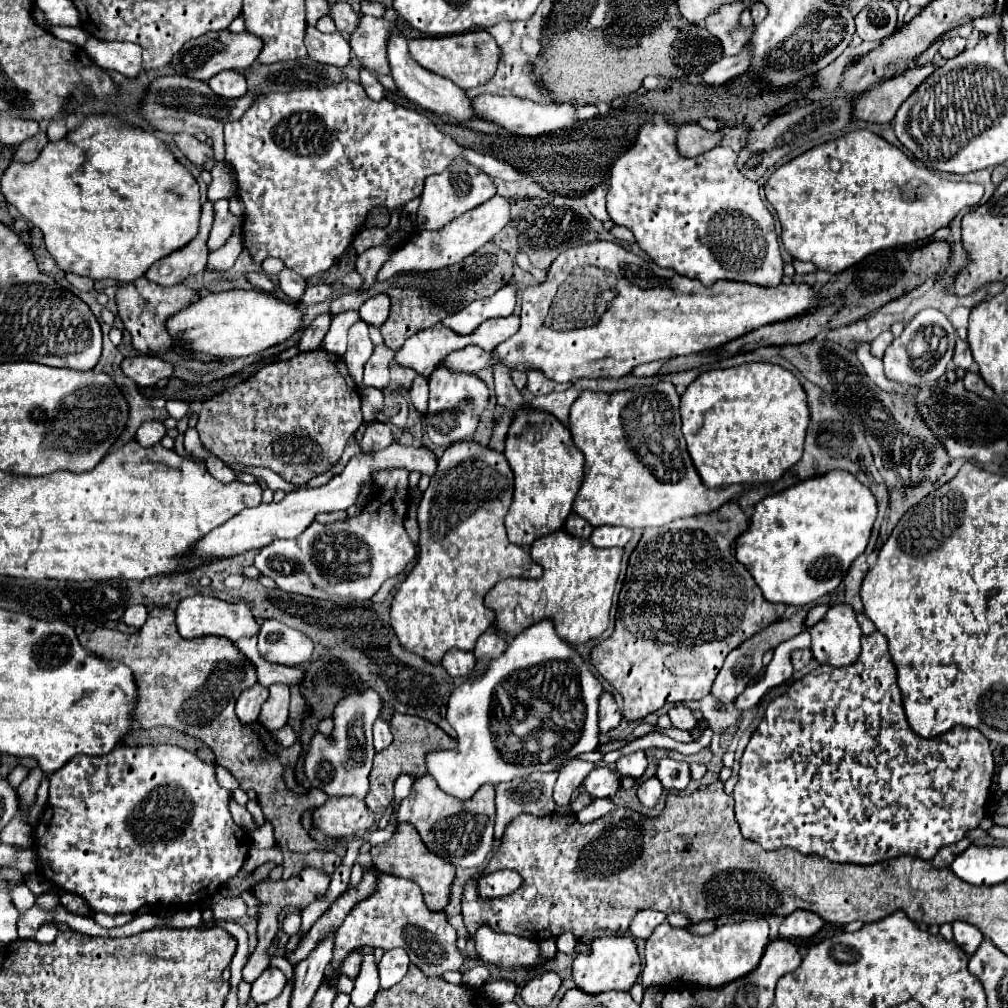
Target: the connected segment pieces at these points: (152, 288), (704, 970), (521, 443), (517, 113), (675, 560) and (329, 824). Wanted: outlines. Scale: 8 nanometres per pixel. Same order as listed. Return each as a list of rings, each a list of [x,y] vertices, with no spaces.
[[[145,277],[139,279],[139,289],[137,289],[135,283],[127,283],[127,285],[121,285],[117,289],[117,295],[115,295],[119,317],[125,323],[125,329],[131,333],[133,347],[139,349],[141,353],[155,353],[155,351],[171,349],[173,341],[167,335],[165,321],[167,321],[167,317],[175,315],[179,309],[187,307],[195,299],[197,299],[197,295],[185,285],[161,287],[161,285],[155,285],[155,283],[147,281]]]
[[[765,917],[743,919],[717,927],[709,935],[693,935],[689,929],[673,927],[667,919],[657,925],[645,945],[645,967],[641,973],[643,987],[659,985],[663,989],[695,983],[701,987],[723,987],[759,965],[769,943],[769,923]]]
[[[505,365],[493,367],[495,397],[499,405],[515,411],[515,421],[505,443],[505,457],[515,475],[515,493],[511,509],[505,517],[507,537],[519,547],[531,547],[533,541],[555,533],[571,515],[573,499],[583,481],[583,453],[575,447],[571,433],[553,415],[541,411],[525,411],[523,393],[513,385],[511,369]]]
[[[479,95],[473,99],[473,113],[487,123],[497,125],[499,129],[511,133],[511,135],[543,135],[543,133],[551,133],[555,129],[563,129],[563,127],[573,127],[573,123],[577,123],[575,119],[575,109],[573,105],[539,105],[521,97],[497,97],[497,95]]]
[[[729,501],[715,513],[673,521],[659,529],[645,529],[629,557],[619,593],[615,631],[591,649],[589,663],[623,697],[629,721],[643,719],[665,703],[701,699],[723,667],[725,657],[745,639],[753,637],[785,613],[785,605],[767,603],[749,571],[735,559],[735,539],[747,529],[749,519],[737,503]]]
[[[329,797],[325,805],[313,811],[313,827],[325,837],[351,837],[373,827],[375,819],[367,805],[357,797]]]

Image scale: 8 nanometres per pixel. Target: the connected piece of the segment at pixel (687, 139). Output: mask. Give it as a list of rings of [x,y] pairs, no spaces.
[[[681,125],[677,131],[677,149],[683,157],[699,157],[721,141],[721,133],[709,133],[699,125]]]

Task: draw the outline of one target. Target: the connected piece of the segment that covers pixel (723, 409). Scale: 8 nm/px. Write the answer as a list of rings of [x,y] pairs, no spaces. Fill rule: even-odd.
[[[743,363],[731,369],[701,373],[681,395],[681,423],[687,451],[707,487],[733,483],[763,485],[765,481],[779,481],[783,473],[801,459],[809,425],[809,409],[805,391],[791,371],[773,363]]]

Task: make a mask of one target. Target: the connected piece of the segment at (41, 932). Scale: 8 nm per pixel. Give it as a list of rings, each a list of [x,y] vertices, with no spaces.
[[[51,921],[51,923],[45,923],[45,925],[41,925],[41,927],[37,929],[35,941],[37,941],[37,943],[53,943],[55,937],[57,937],[57,933],[59,933],[59,929],[57,929],[57,925],[55,925],[53,921]]]

